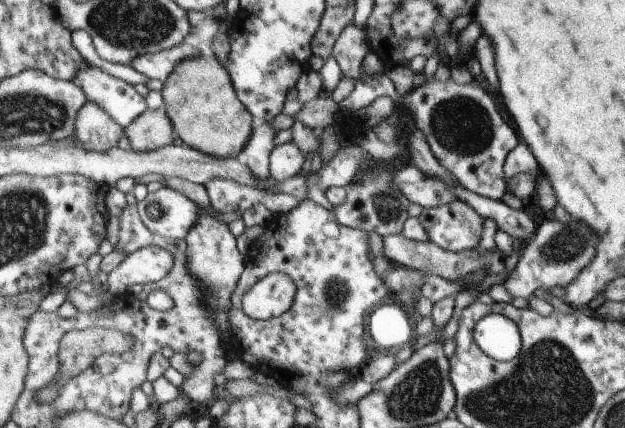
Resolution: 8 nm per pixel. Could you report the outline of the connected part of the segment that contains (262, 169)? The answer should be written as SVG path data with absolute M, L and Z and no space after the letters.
M272 122L266 127L256 127L246 149L240 154L261 180L271 177L270 158L272 150L278 145L277 137L278 131Z

